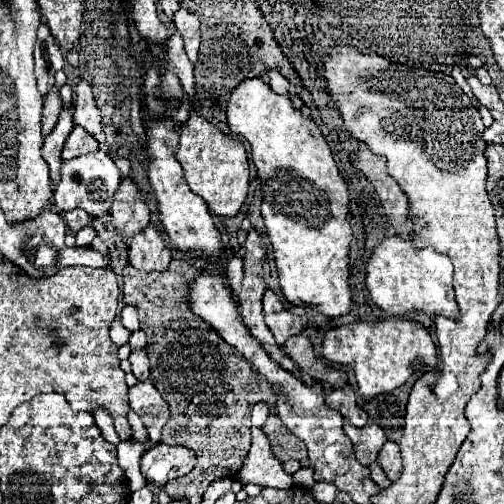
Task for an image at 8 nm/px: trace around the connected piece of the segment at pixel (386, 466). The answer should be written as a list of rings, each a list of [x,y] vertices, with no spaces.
[[[388,440],[382,450],[378,452],[378,464],[382,466],[382,470],[386,472],[386,476],[390,478],[390,482],[396,482],[400,472],[402,472],[402,460],[400,460],[400,450],[398,444]]]

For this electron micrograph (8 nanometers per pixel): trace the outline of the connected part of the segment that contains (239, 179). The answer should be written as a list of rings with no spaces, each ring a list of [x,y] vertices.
[[[190,114],[180,128],[180,146],[176,158],[184,168],[186,184],[194,194],[206,200],[210,212],[224,218],[234,218],[238,214],[248,194],[248,158],[240,140],[222,134],[206,118]]]

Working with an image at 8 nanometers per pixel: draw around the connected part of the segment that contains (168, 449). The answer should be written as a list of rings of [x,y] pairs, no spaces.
[[[164,442],[150,448],[140,460],[140,468],[146,482],[160,488],[170,480],[188,474],[194,468],[194,464],[194,450],[186,446],[168,446]]]

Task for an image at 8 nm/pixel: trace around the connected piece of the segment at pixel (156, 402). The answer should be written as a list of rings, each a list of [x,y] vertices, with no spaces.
[[[150,380],[138,382],[130,388],[130,406],[144,422],[150,440],[160,442],[162,428],[170,418],[170,410],[166,400],[160,396],[160,392]]]

